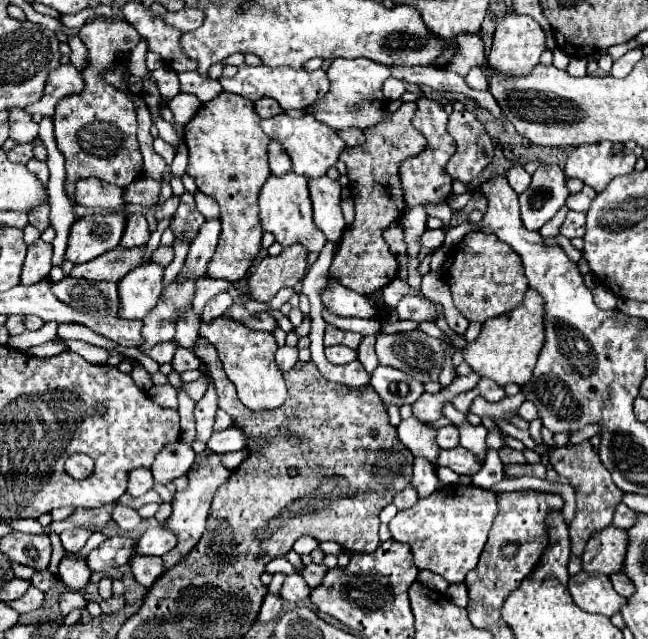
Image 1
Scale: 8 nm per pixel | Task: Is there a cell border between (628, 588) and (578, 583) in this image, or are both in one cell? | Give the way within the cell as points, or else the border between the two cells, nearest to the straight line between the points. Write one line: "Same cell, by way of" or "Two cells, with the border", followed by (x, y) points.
Two cells, with the border (609, 576), (610, 581), (612, 581), (612, 585), (614, 586), (614, 589), (627, 600)

